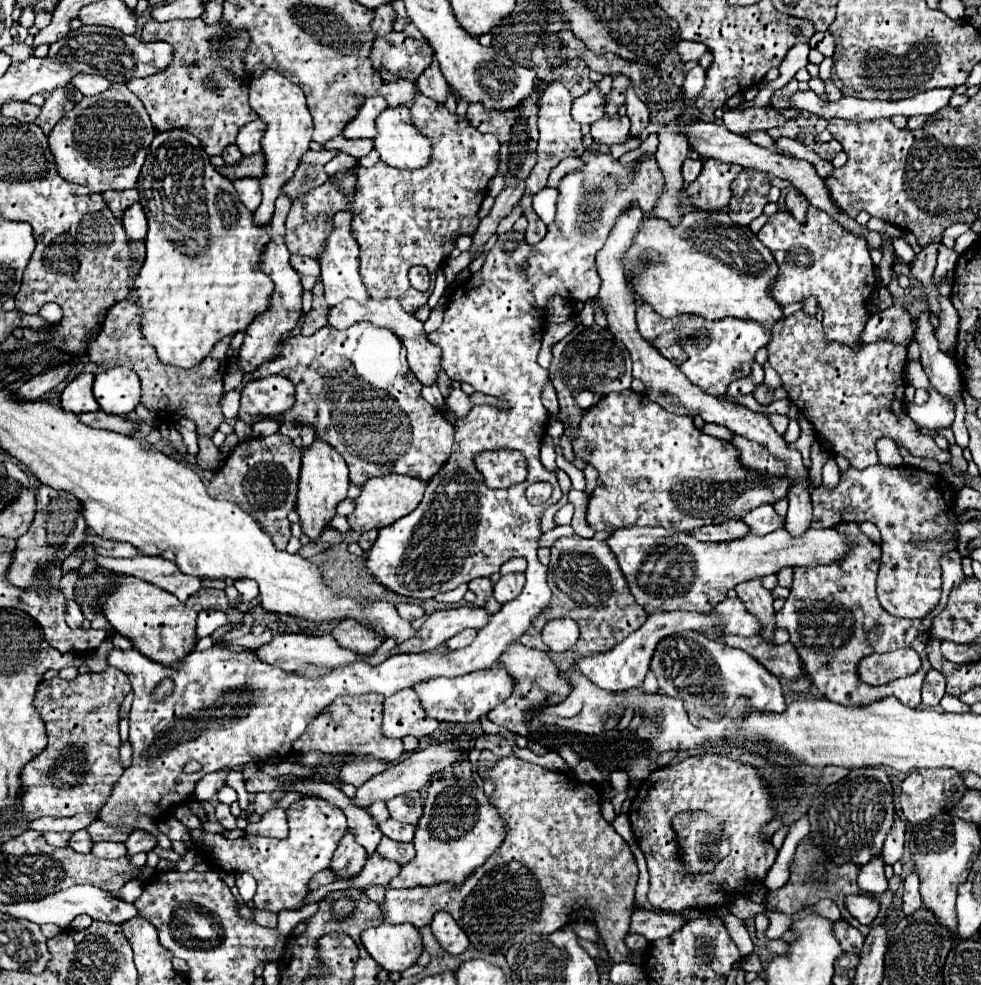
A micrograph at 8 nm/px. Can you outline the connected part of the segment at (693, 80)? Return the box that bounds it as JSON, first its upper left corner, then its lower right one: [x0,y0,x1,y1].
[682,65,706,99]

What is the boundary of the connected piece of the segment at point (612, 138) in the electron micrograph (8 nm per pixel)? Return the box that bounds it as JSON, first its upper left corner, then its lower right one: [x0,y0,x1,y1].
[592,117,630,143]

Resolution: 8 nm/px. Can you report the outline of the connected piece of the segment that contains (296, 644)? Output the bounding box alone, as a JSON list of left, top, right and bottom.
[256,635,368,673]

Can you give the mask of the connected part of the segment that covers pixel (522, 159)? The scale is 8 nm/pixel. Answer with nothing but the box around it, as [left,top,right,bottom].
[468,81,544,187]

